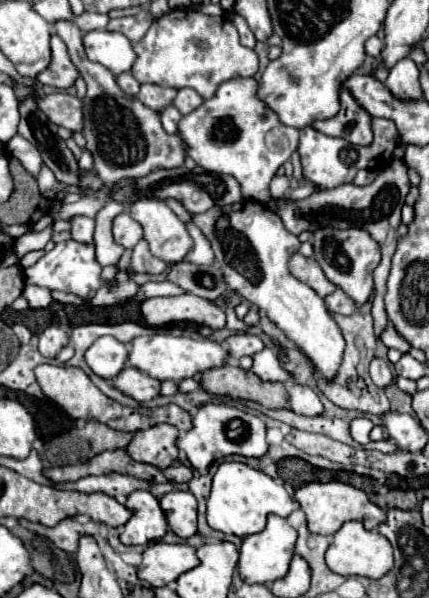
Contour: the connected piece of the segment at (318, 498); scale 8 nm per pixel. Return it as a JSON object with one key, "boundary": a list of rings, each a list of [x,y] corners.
{"boundary":[[[309,482],[301,488],[295,490],[295,500],[301,504],[301,510],[305,512],[307,516],[307,528],[313,532],[313,534],[335,534],[343,522],[347,520],[357,520],[357,522],[363,522],[363,526],[367,530],[373,530],[375,526],[379,526],[383,520],[385,520],[385,512],[371,504],[367,494],[351,484],[343,484],[343,482]]]}

